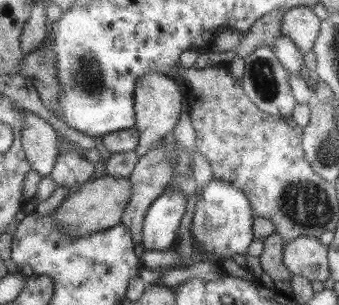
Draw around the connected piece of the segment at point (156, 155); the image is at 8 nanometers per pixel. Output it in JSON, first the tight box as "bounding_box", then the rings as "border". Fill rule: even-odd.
{"bounding_box":[120,145,173,246],"border":[[[164,145],[152,147],[144,156],[139,157],[127,178],[131,184],[131,195],[122,213],[120,224],[131,234],[132,243],[138,246],[142,238],[143,218],[148,207],[163,193],[166,184],[173,179],[173,158],[167,155],[167,148]]]}

